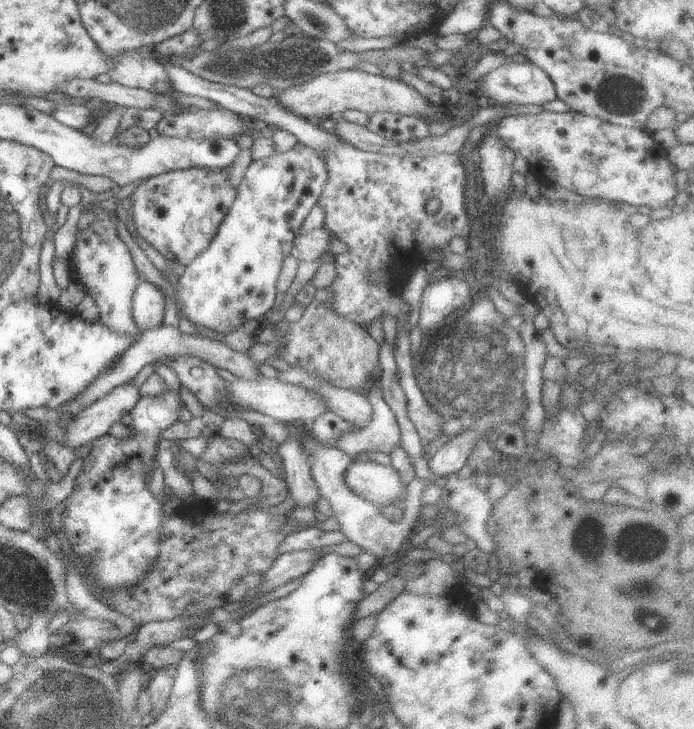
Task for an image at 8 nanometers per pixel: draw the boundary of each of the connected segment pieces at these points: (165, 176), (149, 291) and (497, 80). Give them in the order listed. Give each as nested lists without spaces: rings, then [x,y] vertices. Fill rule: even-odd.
[[[176,169],[142,181],[130,196],[137,233],[165,258],[187,267],[208,248],[238,196],[228,181],[228,169]]]
[[[141,281],[134,291],[133,319],[143,330],[162,326],[166,295],[153,283]]]
[[[526,59],[520,63],[504,64],[480,78],[478,96],[488,98],[490,105],[518,103],[543,108],[543,104],[557,98],[555,82],[538,65]]]

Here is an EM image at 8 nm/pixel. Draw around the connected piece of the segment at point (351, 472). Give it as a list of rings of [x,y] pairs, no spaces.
[[[351,462],[343,474],[344,482],[360,498],[377,502],[383,506],[395,505],[403,509],[406,485],[400,482],[400,475],[393,466],[380,463]]]

